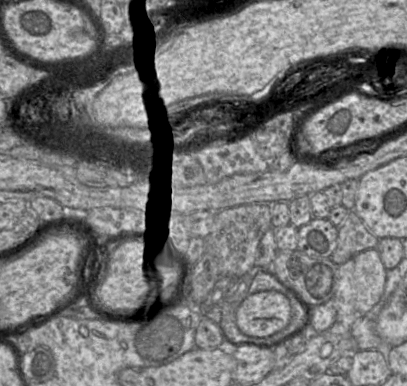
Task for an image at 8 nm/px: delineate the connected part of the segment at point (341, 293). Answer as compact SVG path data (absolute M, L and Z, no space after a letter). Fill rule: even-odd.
M370 248L359 252L351 259L338 265L338 283L332 298L336 308L336 320L325 333L337 336L348 336L352 325L369 312L381 299L387 277L377 248Z

